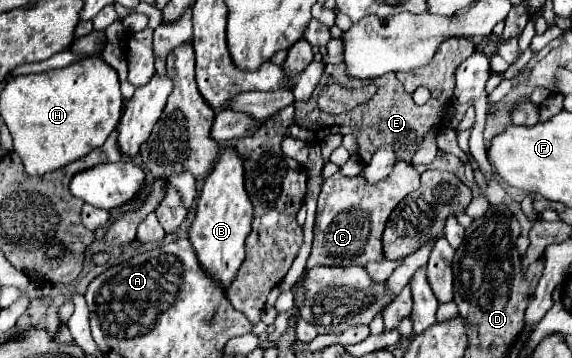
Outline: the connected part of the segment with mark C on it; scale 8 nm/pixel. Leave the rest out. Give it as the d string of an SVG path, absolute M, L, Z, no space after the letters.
M398 161L394 165L394 171L382 179L376 185L366 185L362 177L346 177L342 173L334 173L328 177L322 185L322 193L318 197L318 211L316 211L316 223L314 223L314 243L312 253L308 257L308 269L318 265L366 265L370 261L384 261L382 253L382 233L386 227L386 221L392 213L392 209L414 189L420 185L420 173L404 161Z

